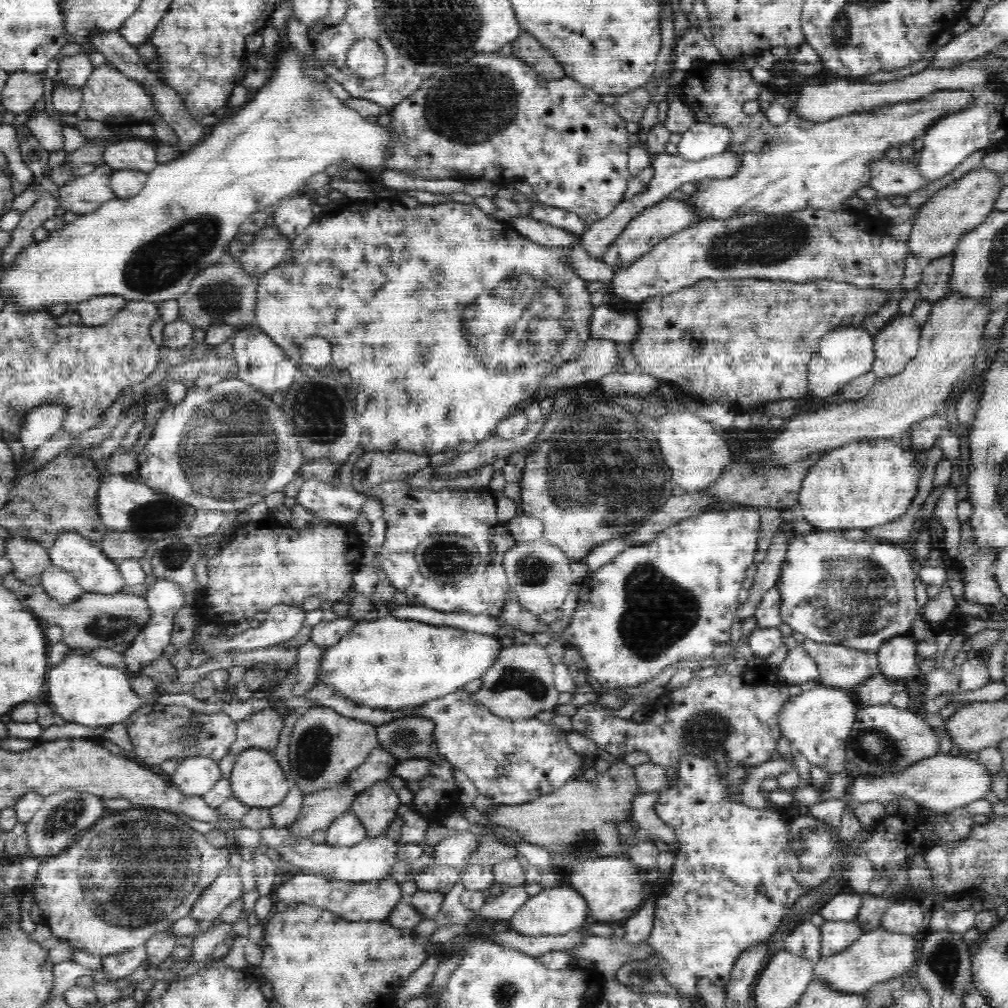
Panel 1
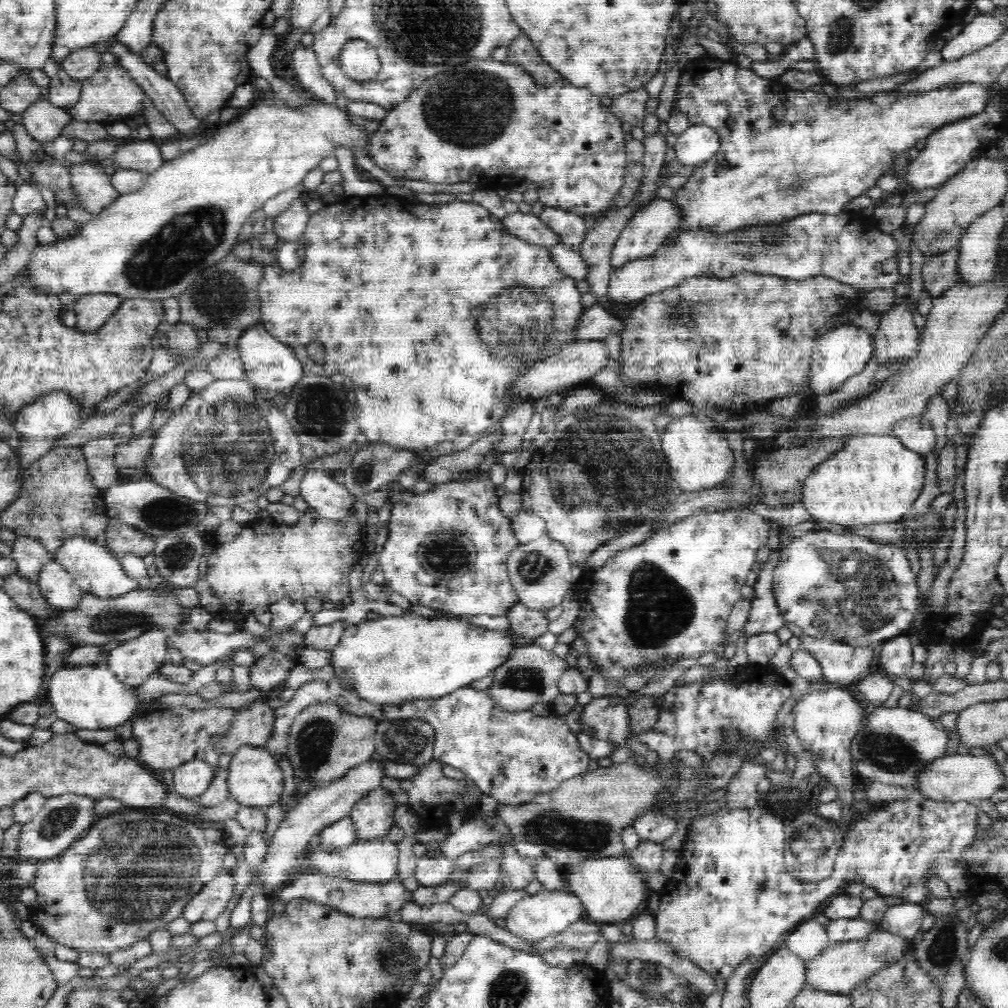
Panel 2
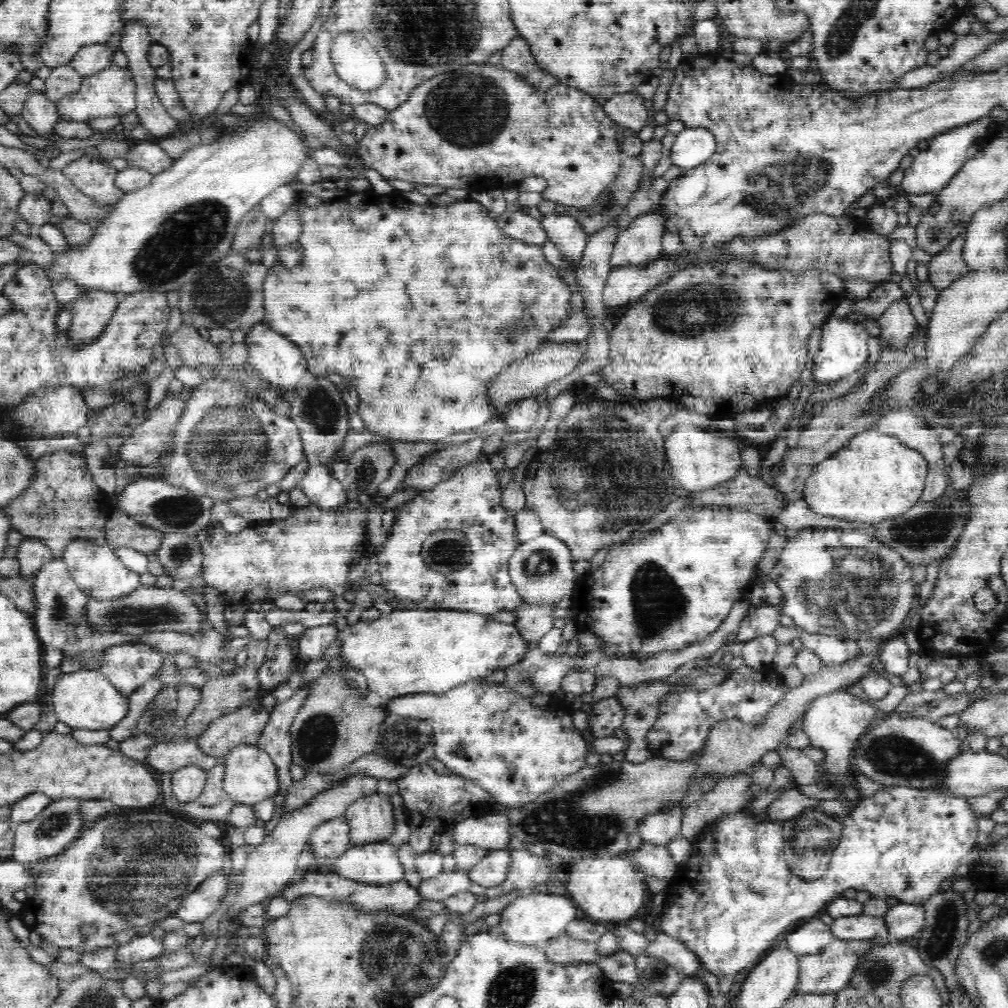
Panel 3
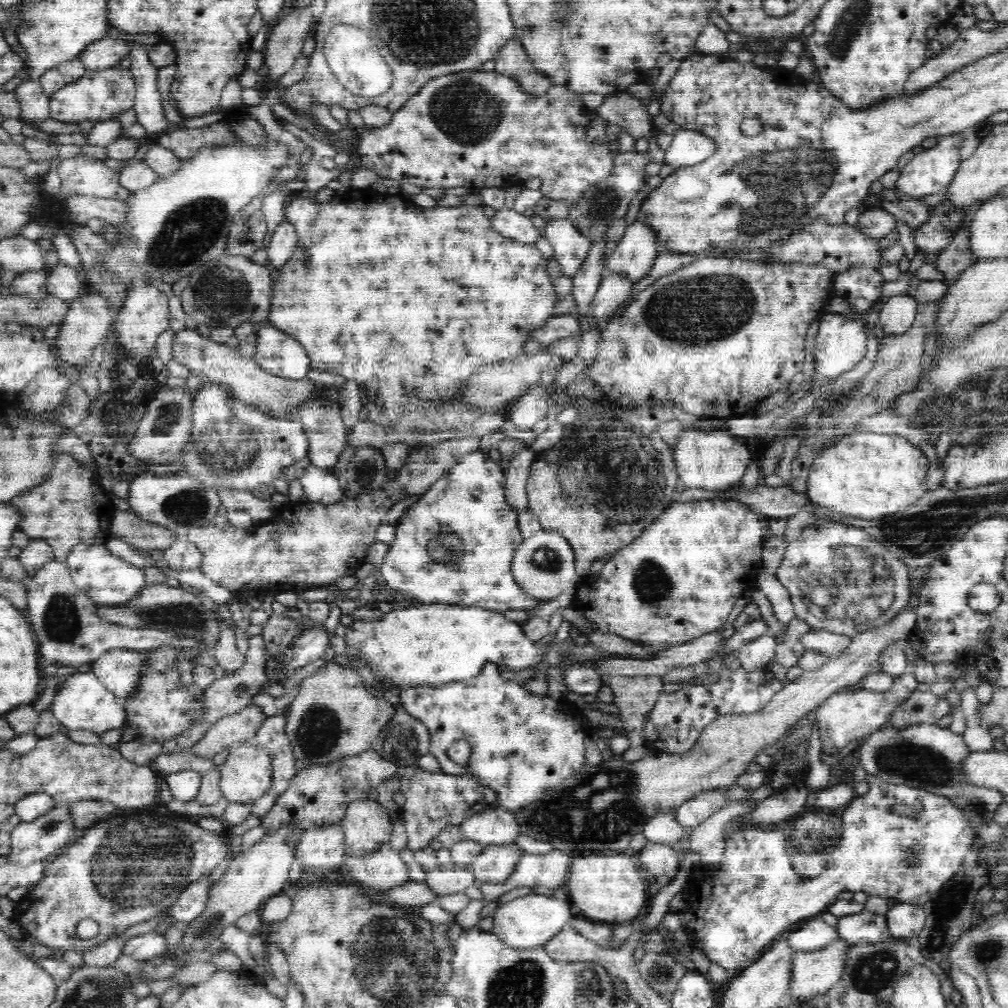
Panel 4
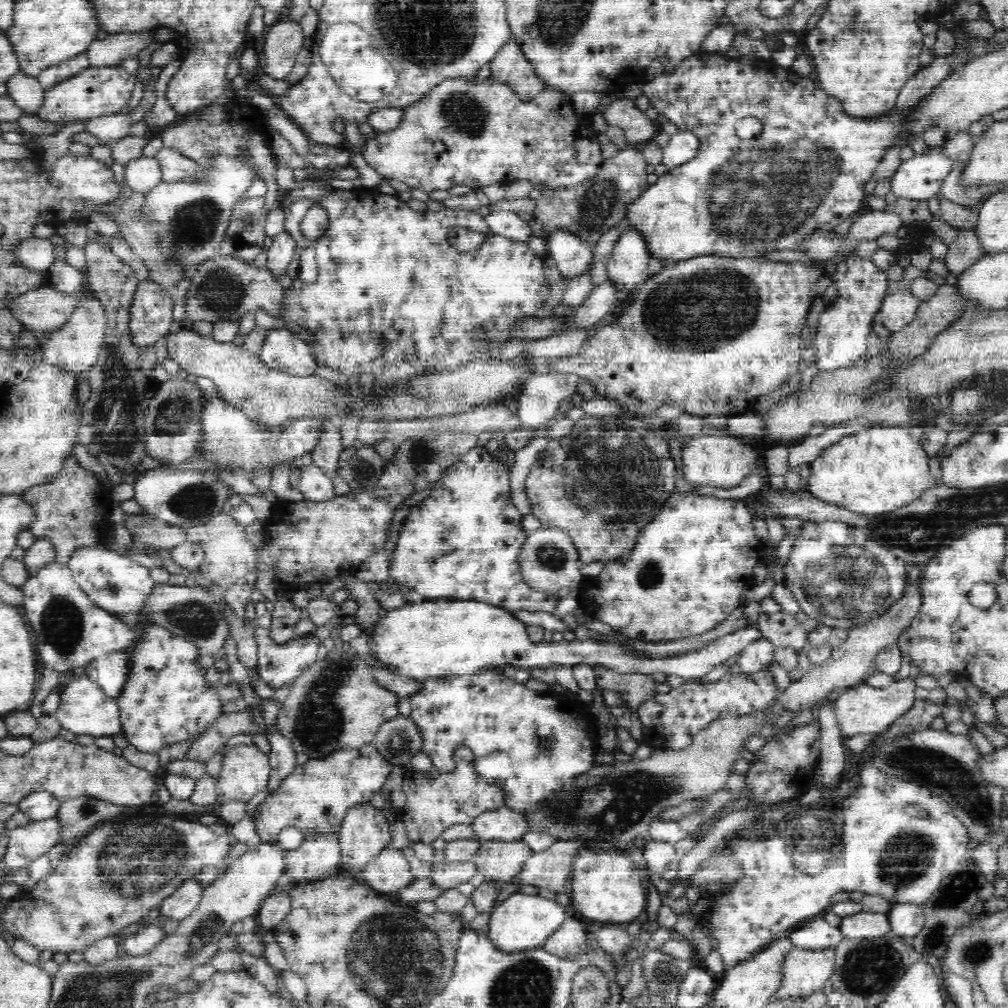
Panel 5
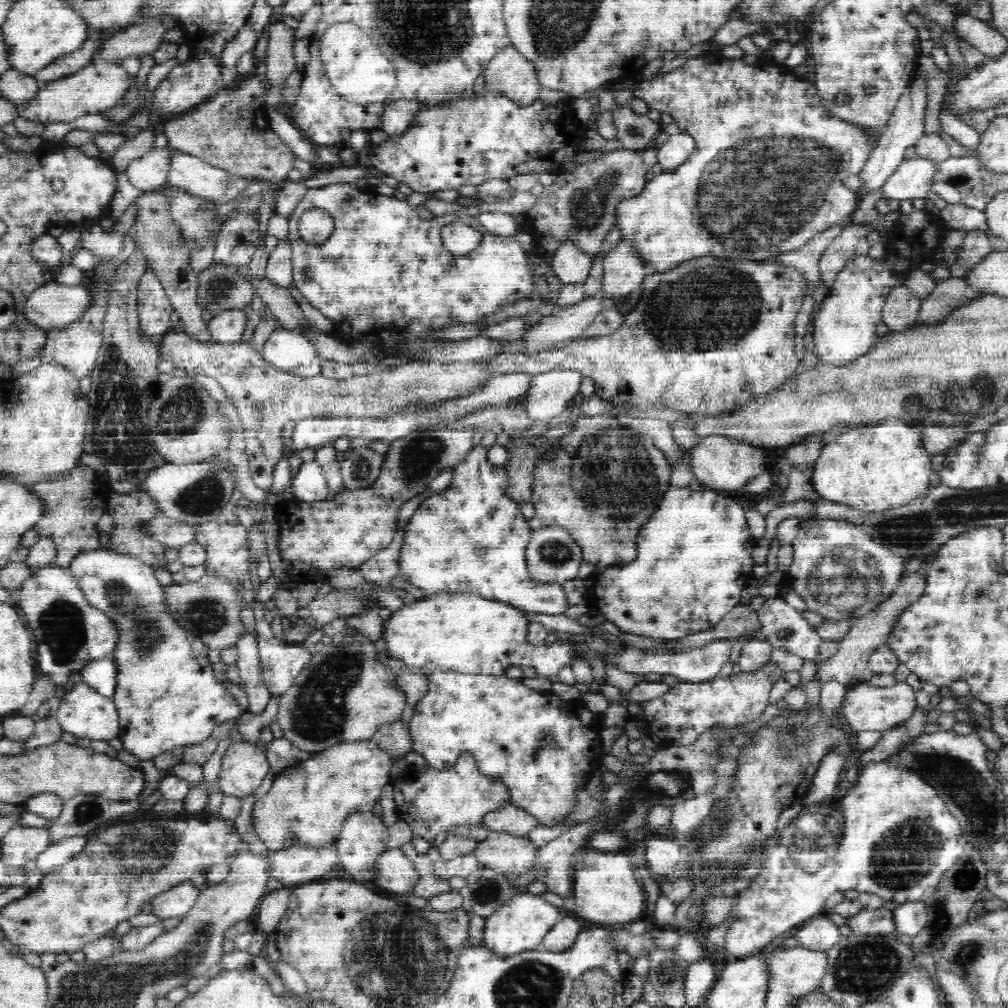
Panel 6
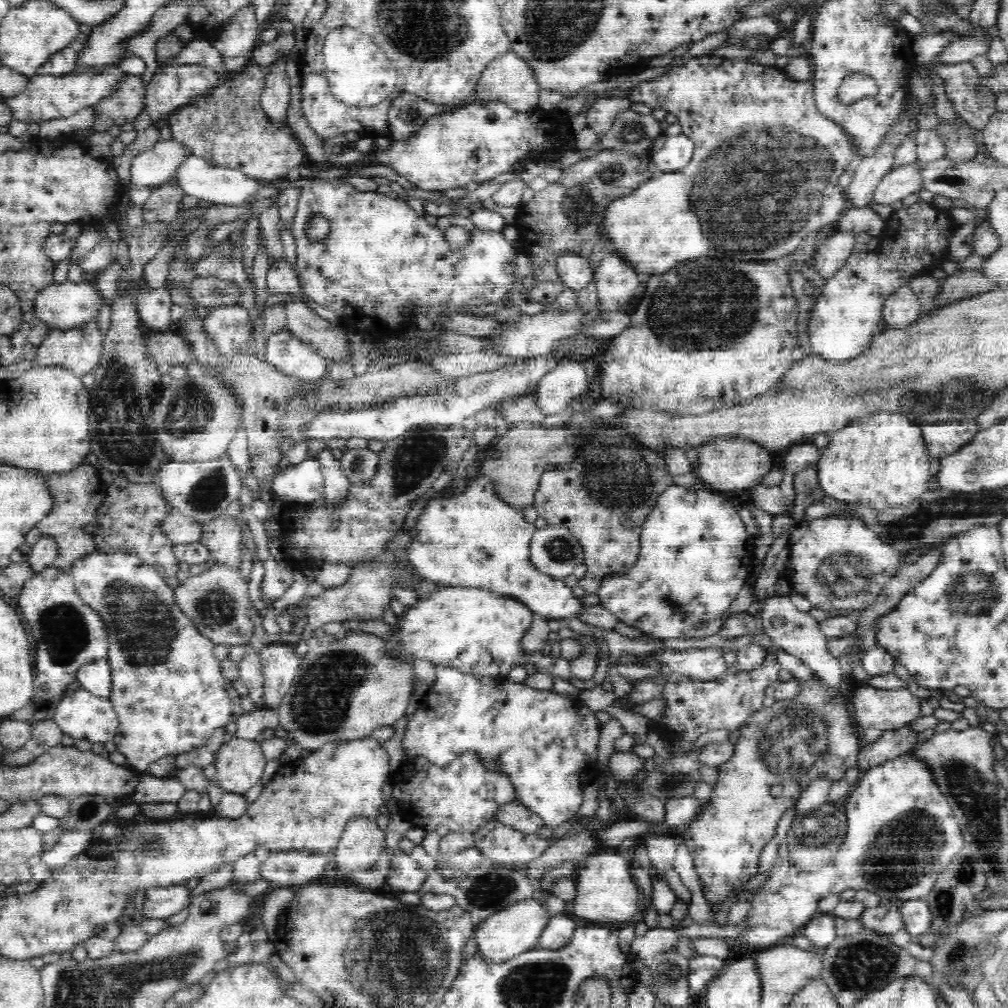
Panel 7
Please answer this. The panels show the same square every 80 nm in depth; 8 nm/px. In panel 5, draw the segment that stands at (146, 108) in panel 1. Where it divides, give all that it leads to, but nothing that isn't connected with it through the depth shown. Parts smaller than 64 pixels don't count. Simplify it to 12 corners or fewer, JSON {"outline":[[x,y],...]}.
{"outline":[[92,66],[43,92],[23,114],[64,126],[116,116],[137,75]]}

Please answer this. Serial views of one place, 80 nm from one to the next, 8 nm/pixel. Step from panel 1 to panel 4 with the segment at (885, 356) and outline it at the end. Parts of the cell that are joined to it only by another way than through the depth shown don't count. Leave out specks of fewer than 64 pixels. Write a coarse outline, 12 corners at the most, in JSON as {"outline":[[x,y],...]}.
{"outline":[[891,296],[879,313],[886,334],[906,332],[920,302]]}

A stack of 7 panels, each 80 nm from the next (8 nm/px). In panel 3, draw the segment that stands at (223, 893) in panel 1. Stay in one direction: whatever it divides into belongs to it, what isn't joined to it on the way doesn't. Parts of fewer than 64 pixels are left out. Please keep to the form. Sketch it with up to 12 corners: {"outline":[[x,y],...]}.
{"outline":[[218,872],[183,896],[174,916],[200,923],[218,906],[227,877]]}

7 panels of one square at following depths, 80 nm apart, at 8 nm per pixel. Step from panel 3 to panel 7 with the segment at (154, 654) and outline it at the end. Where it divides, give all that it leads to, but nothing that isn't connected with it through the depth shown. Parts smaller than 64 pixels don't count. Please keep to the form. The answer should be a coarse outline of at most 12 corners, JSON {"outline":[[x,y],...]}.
{"outline":[[107,659],[78,669],[80,688],[109,698],[110,667]]}

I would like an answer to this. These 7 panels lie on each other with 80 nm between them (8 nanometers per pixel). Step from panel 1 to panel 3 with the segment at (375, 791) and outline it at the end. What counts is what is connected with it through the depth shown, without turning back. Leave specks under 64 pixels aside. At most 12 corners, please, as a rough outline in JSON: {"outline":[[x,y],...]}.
{"outline":[[378,792],[342,814],[351,848],[388,842],[393,806]]}

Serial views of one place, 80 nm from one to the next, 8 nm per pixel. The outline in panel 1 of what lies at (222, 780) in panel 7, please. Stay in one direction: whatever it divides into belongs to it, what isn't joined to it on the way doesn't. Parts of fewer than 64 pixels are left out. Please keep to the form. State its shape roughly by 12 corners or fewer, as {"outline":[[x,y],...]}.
{"outline":[[273,753],[236,756],[229,781],[244,805],[280,804],[292,785]]}

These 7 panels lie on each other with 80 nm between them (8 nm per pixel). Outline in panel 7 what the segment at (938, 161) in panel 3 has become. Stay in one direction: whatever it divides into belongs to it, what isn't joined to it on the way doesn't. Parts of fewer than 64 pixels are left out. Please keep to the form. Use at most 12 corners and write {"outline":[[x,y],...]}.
{"outline":[[911,165],[887,172],[871,202],[892,205],[918,193],[920,177]]}

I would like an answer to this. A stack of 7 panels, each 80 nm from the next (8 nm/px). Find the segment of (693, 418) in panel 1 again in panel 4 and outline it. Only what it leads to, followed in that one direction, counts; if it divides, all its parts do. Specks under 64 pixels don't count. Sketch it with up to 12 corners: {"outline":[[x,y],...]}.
{"outline":[[686,426],[673,450],[687,488],[738,486],[755,460],[725,431]]}

